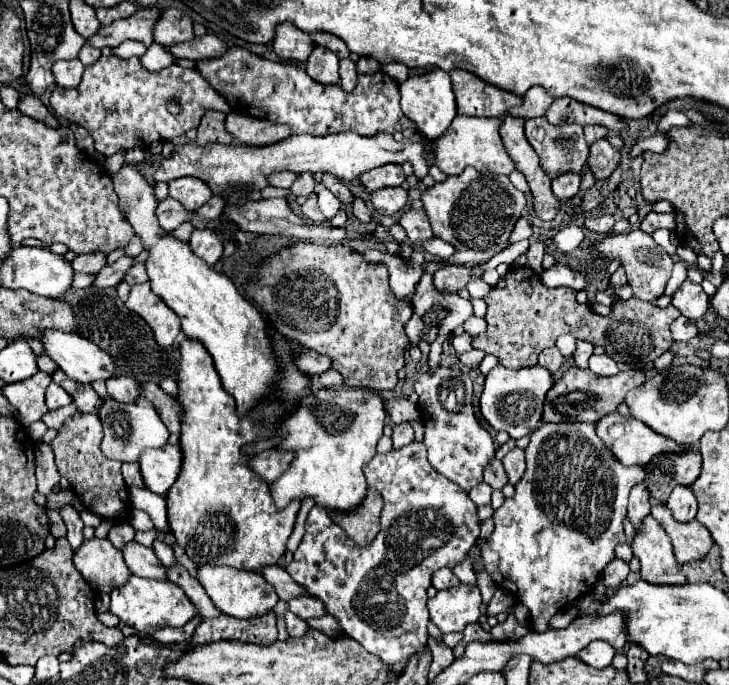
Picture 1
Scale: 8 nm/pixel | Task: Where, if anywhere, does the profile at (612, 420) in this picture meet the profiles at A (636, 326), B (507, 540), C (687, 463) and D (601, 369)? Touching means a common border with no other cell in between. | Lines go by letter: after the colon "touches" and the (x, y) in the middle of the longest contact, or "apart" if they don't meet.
A: apart
B: touches (612, 452)
C: touches (665, 453)
D: apart

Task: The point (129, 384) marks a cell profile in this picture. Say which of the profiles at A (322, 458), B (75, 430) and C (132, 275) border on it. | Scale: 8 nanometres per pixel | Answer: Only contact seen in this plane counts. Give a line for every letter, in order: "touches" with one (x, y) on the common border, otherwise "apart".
A: apart
B: apart
C: apart

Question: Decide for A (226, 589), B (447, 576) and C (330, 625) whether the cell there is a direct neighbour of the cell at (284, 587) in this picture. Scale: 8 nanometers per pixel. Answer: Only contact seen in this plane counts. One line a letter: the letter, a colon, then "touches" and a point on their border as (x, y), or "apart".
A: touches (268, 584)
B: apart
C: apart

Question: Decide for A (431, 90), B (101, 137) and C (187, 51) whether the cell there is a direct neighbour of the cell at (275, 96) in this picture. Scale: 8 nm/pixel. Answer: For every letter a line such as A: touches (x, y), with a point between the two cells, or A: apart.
A: touches (399, 100)
B: touches (212, 87)
C: touches (211, 57)

